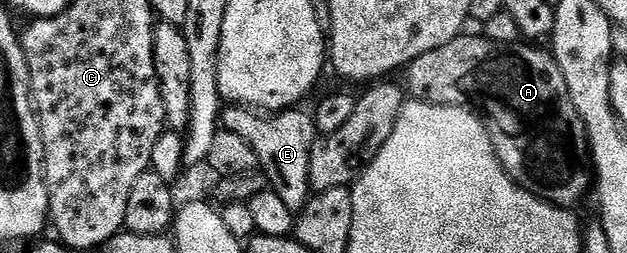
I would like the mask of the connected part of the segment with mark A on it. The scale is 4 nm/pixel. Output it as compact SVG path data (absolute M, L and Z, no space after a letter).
M462 33L454 41L450 41L446 45L442 45L438 49L434 49L430 53L422 53L422 57L418 57L413 63L408 64L403 72L404 80L402 86L413 100L422 103L433 103L439 107L465 107L466 110L472 112L473 115L479 115L480 123L486 129L486 133L492 142L494 153L498 157L498 161L504 166L506 172L512 180L524 187L532 195L544 200L546 203L552 203L556 207L565 209L575 208L575 203L583 201L594 187L594 168L592 166L592 157L588 146L588 131L584 127L582 117L578 113L578 109L574 109L574 101L570 101L570 93L566 89L566 77L562 77L562 69L558 69L558 61L552 56L551 50L542 48L540 45L533 45L528 41L517 41L515 43L495 43L483 37L468 35Z

